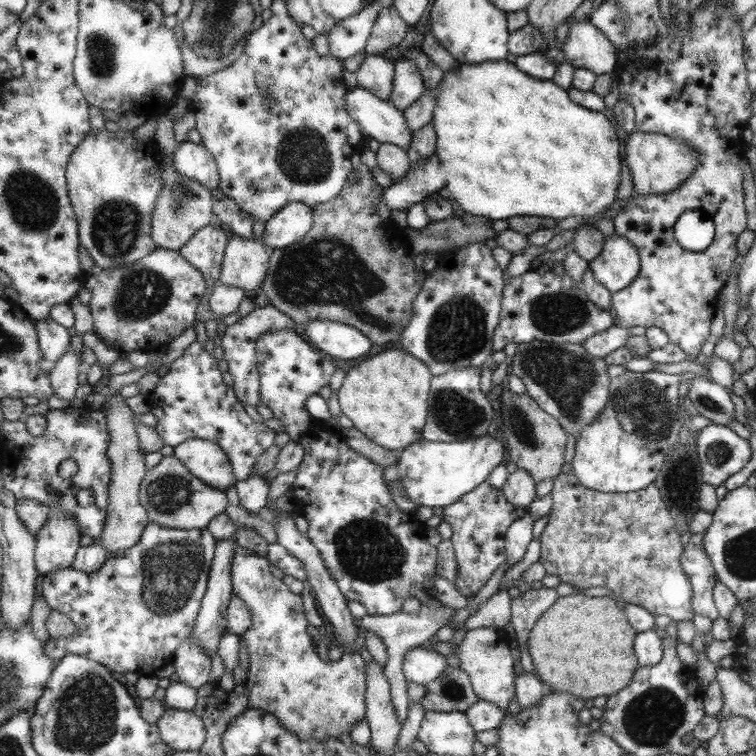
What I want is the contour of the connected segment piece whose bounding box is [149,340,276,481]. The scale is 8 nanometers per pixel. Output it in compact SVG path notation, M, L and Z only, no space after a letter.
M196 340L169 365L167 372L159 379L157 386L152 390L149 402L159 402L159 404L151 404L155 408L150 408L150 413L156 418L154 429L162 440L162 446L174 447L188 439L201 439L217 443L217 446L220 446L220 449L228 457L236 481L253 476L252 466L273 444L273 436L276 434L276 429L271 427L270 424L254 422L243 412L243 408L237 404L235 391L223 384L221 372L217 370L217 364L215 364L215 358L211 358Z

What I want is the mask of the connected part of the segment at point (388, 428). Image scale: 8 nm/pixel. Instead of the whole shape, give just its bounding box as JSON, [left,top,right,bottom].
[336,350,432,451]

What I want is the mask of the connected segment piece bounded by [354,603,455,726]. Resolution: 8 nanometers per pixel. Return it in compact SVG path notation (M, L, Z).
M421 603L418 612L414 614L399 611L390 615L365 615L354 618L357 626L373 632L385 646L387 660L383 664L382 673L384 674L385 680L389 683L391 704L393 705L399 726L402 726L408 716L408 703L410 702L410 700L407 699L407 684L405 683L406 678L404 677L403 671L405 654L408 654L413 648L421 646L425 641L428 641L429 638L434 637L435 632L439 630L439 627L446 625L446 622L450 620L454 612L455 611L447 605L432 607L428 604Z

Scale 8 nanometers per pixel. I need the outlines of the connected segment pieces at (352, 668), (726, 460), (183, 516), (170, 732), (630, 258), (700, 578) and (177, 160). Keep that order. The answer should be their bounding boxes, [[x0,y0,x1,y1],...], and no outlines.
[[232,547,367,744],[696,423,749,486],[139,455,229,530],[154,706,206,751],[587,233,640,294],[681,543,719,620],[172,141,219,190]]

